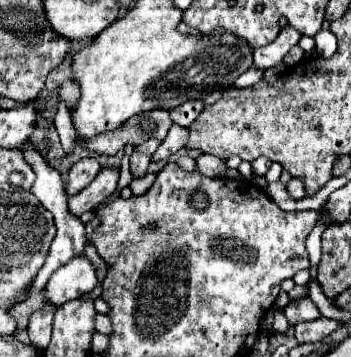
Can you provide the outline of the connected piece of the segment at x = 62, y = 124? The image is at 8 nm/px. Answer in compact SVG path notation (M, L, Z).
M59 101L59 109L54 119L54 126L58 132L65 154L70 155L77 146L76 132L64 101Z

